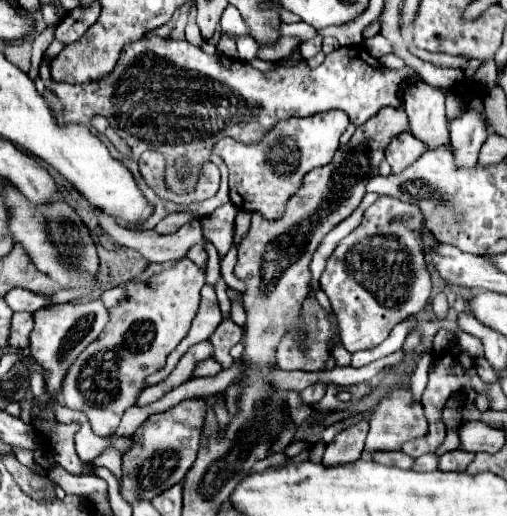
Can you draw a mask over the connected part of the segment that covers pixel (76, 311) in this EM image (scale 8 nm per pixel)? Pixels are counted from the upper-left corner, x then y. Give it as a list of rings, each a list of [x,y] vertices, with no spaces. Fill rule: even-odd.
[[[100,298],[92,300],[92,302],[58,304],[58,306],[42,308],[34,314],[34,330],[30,332],[30,350],[32,350],[34,360],[48,372],[46,388],[54,398],[62,400],[60,382],[62,382],[68,366],[72,366],[72,362],[78,358],[78,354],[100,336],[106,322],[108,322],[108,310]]]

